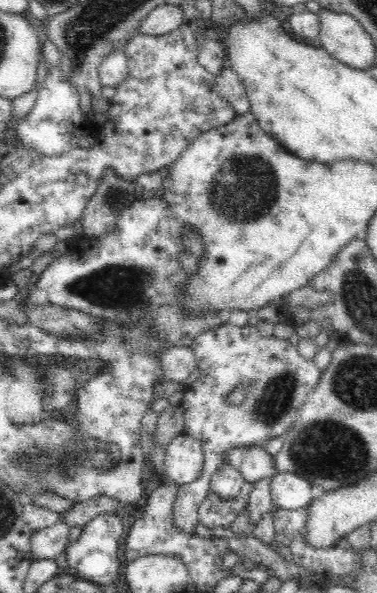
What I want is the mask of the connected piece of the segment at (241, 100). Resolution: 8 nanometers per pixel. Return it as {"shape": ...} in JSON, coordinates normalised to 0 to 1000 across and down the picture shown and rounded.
{"shape":[[[589,115],[570,130],[570,137],[570,150],[578,153],[578,159],[621,180],[626,194],[645,194],[666,185],[653,150],[637,130],[613,115]]]}

